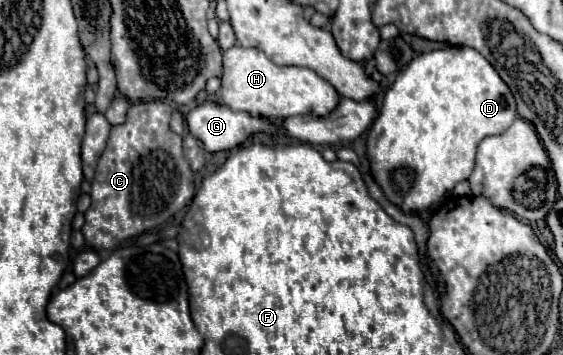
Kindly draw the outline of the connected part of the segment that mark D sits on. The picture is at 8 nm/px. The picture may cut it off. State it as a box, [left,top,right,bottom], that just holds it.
[368,46,516,212]

